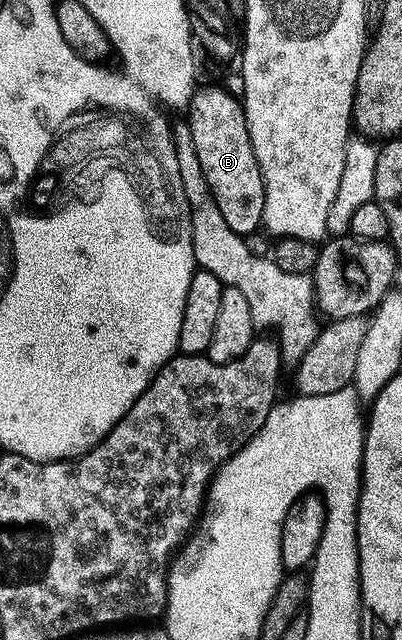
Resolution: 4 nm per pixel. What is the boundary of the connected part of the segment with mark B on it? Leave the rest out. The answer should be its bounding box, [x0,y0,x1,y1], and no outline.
[190,86,266,236]

